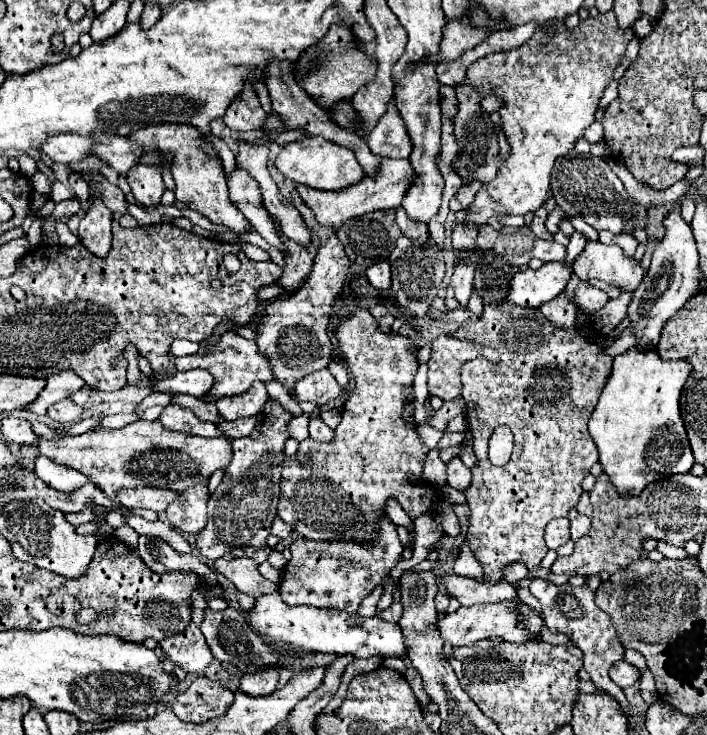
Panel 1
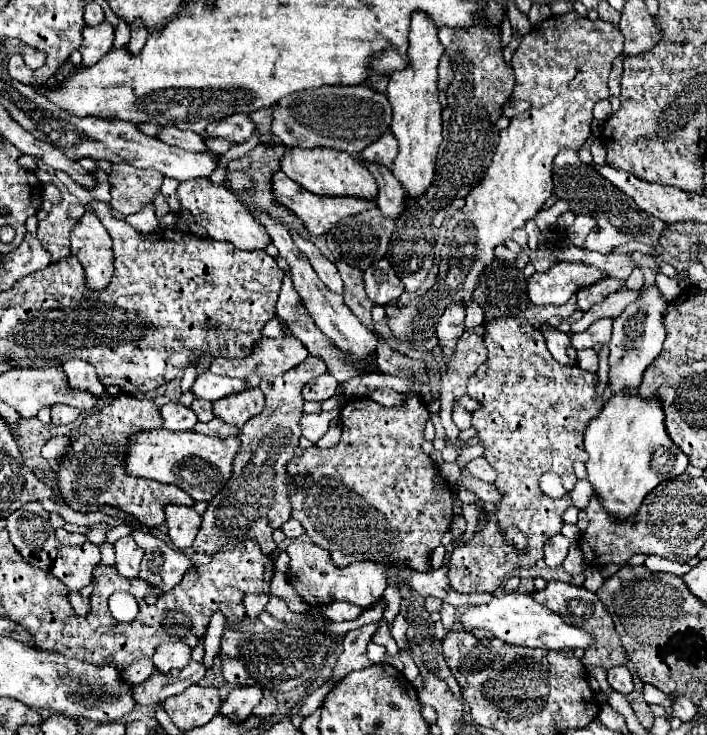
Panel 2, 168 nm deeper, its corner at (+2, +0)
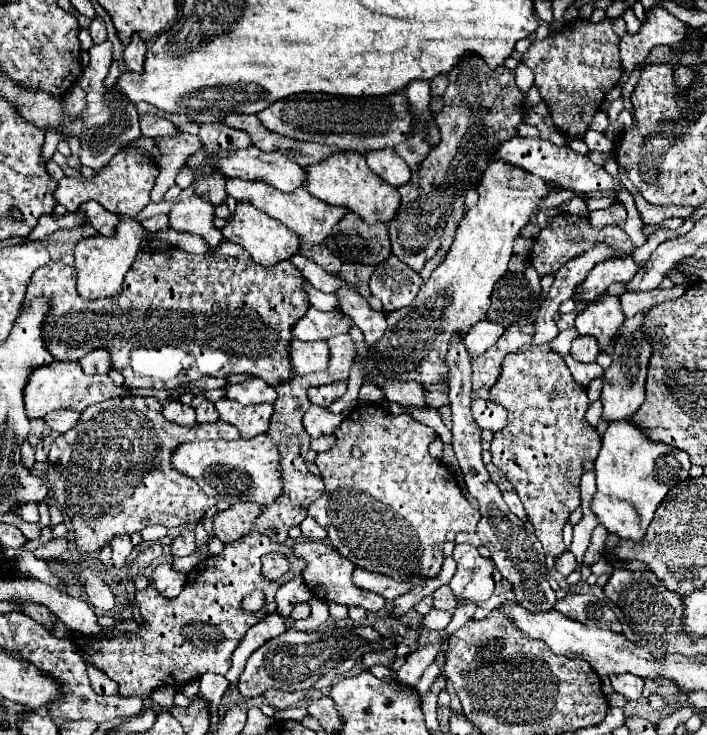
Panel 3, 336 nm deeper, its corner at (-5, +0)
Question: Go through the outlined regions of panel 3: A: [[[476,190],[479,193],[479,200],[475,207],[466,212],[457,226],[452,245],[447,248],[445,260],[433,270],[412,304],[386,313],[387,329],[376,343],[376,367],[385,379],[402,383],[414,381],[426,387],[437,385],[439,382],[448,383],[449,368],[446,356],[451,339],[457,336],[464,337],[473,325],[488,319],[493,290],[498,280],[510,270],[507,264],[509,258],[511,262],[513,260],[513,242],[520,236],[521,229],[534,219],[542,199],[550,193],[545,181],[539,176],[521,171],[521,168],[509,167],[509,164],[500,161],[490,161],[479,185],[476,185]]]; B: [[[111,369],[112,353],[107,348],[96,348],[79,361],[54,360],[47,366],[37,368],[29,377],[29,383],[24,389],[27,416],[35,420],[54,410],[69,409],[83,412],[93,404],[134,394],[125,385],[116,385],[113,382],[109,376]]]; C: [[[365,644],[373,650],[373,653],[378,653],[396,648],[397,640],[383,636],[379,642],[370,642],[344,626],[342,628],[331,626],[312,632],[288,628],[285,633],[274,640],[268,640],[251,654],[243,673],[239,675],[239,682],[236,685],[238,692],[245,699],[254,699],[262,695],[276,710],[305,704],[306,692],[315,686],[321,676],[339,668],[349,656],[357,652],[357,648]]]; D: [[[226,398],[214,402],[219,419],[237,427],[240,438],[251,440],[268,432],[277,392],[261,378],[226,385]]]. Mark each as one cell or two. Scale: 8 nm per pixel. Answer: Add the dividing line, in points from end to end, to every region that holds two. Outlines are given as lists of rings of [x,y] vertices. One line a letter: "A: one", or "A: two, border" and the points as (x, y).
A: one
B: two, border (78, 361), (80, 367), (88, 374), (108, 375)
C: two, border (306, 691), (269, 688), (261, 694)
D: two, border (225, 398), (237, 401), (242, 405), (263, 402), (273, 405)

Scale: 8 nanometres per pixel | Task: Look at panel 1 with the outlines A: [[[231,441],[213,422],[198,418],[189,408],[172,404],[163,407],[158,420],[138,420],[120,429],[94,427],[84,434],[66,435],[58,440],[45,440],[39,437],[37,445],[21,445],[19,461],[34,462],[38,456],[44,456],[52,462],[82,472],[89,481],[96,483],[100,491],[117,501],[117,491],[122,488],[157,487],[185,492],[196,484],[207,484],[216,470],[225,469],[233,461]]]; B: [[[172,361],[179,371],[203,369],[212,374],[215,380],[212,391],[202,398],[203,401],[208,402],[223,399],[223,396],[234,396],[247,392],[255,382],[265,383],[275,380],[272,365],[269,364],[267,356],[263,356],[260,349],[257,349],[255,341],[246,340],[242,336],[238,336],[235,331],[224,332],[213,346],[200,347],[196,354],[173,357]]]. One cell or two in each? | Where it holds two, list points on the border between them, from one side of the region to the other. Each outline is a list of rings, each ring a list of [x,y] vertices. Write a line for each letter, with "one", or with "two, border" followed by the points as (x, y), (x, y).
A: two, border (158, 419), (164, 427), (172, 431), (183, 431), (205, 437), (223, 437)
B: one

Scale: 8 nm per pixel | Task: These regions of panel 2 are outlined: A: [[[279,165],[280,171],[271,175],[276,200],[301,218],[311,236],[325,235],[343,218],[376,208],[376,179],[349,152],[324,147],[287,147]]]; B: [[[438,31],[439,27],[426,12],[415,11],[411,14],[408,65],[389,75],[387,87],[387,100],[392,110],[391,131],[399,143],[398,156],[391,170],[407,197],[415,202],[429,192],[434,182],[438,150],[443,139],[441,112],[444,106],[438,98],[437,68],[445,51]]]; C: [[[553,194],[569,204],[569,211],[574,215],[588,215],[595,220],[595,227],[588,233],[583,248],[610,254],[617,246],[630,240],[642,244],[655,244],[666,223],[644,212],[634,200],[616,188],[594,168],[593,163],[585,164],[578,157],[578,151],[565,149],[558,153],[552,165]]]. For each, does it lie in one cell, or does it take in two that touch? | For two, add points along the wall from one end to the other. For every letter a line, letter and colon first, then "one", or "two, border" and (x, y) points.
A: two, border (280, 171), (283, 171), (306, 189), (320, 195), (353, 195), (374, 201)
B: one
C: one

